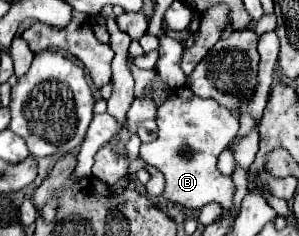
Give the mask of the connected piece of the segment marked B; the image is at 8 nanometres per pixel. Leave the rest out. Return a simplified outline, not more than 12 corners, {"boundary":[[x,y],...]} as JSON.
{"boundary":[[175,89],[141,159],[165,175],[163,199],[231,211],[215,165],[239,131],[214,99]]}

